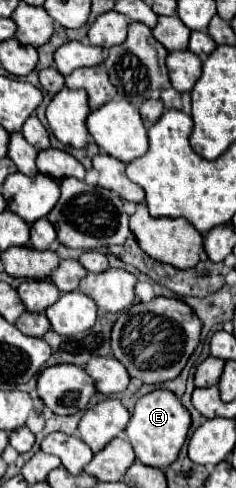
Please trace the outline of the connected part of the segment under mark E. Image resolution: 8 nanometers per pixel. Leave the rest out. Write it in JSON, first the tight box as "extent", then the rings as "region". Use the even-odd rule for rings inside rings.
{"extent":[125,389,191,469],"region":[[[155,389],[137,401],[125,433],[129,437],[129,443],[135,449],[137,461],[141,461],[143,465],[165,469],[179,455],[179,451],[187,439],[189,427],[191,427],[191,415],[183,407],[183,403],[171,391]]]}

